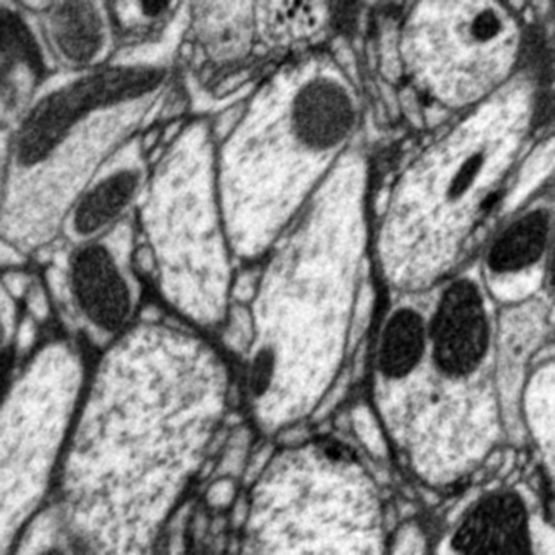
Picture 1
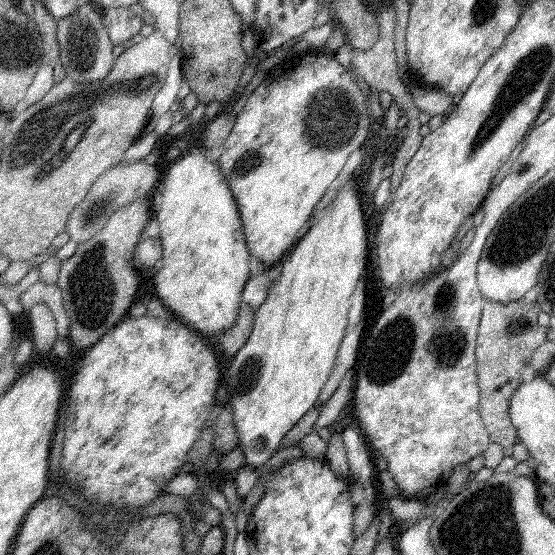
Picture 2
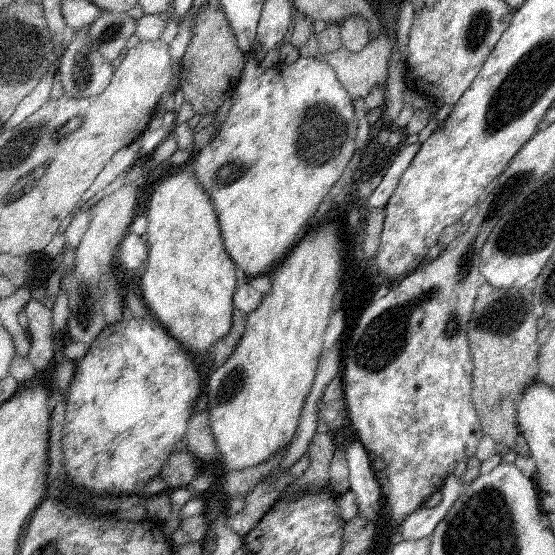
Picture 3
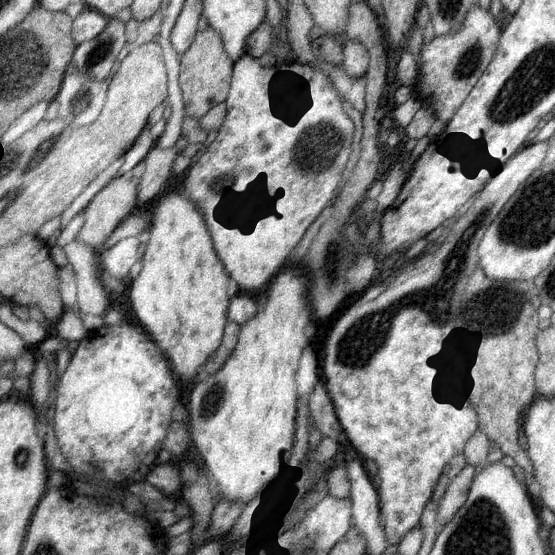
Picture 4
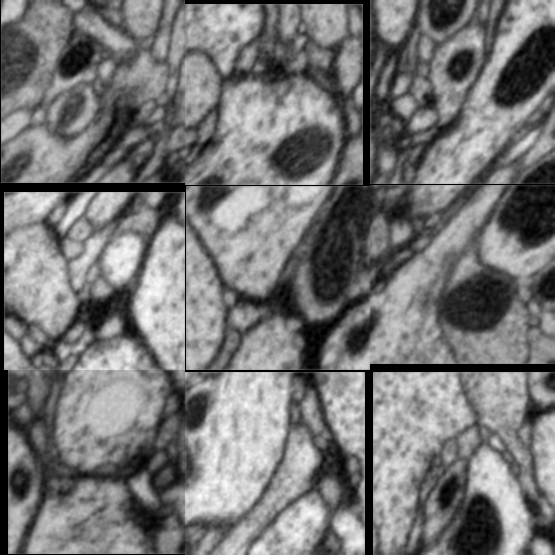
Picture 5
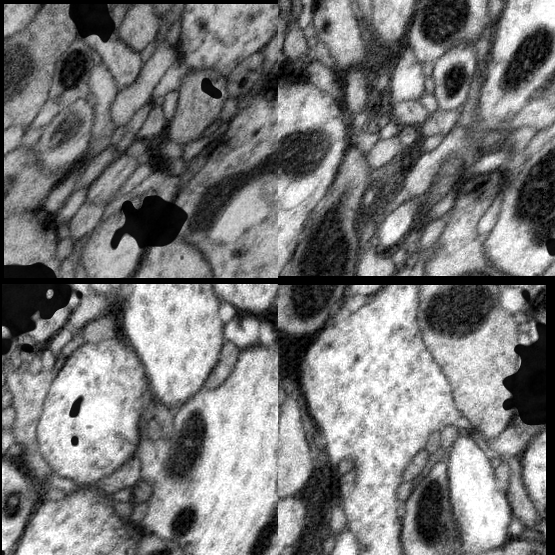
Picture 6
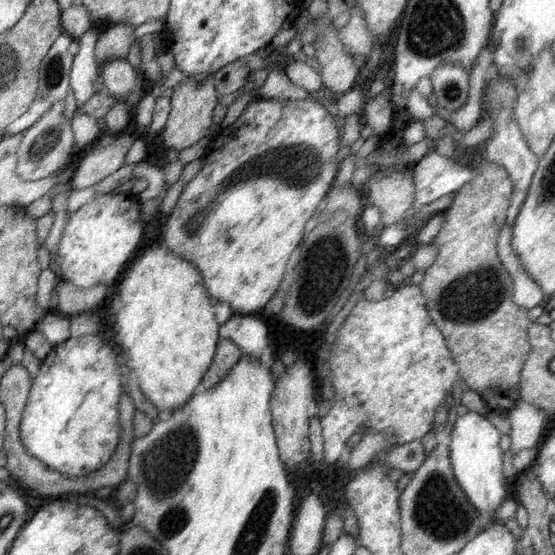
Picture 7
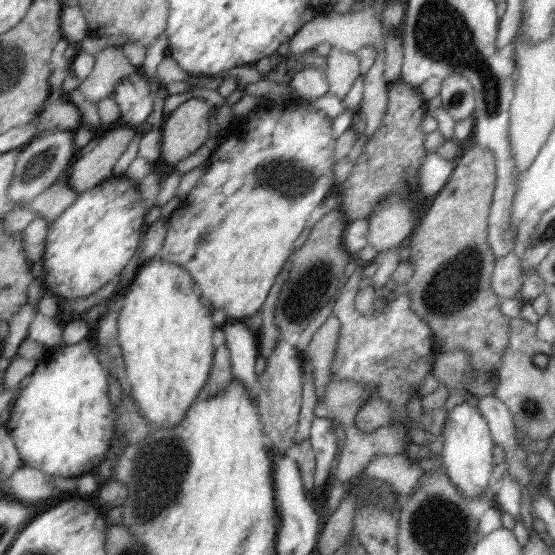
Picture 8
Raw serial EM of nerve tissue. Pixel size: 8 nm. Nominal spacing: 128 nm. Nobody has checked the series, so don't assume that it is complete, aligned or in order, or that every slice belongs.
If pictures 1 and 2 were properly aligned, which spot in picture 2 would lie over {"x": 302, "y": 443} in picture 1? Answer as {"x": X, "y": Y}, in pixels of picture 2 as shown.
{"x": 299, "y": 442}

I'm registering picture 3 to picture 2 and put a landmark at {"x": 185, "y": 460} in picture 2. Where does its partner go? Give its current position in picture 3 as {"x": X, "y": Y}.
{"x": 180, "y": 468}

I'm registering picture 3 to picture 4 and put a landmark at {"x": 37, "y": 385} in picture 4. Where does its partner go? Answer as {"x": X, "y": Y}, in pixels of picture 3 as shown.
{"x": 41, "y": 390}

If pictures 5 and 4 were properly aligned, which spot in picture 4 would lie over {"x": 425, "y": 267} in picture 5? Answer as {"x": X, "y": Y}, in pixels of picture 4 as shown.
{"x": 423, "y": 273}

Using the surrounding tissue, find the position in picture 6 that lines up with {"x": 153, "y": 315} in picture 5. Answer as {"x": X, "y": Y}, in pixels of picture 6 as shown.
{"x": 151, "y": 314}

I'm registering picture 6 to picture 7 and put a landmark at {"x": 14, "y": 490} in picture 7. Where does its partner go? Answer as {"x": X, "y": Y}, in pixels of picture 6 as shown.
{"x": 18, "y": 491}

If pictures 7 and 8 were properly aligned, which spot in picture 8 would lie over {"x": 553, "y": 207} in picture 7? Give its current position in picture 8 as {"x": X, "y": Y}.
{"x": 541, "y": 199}

